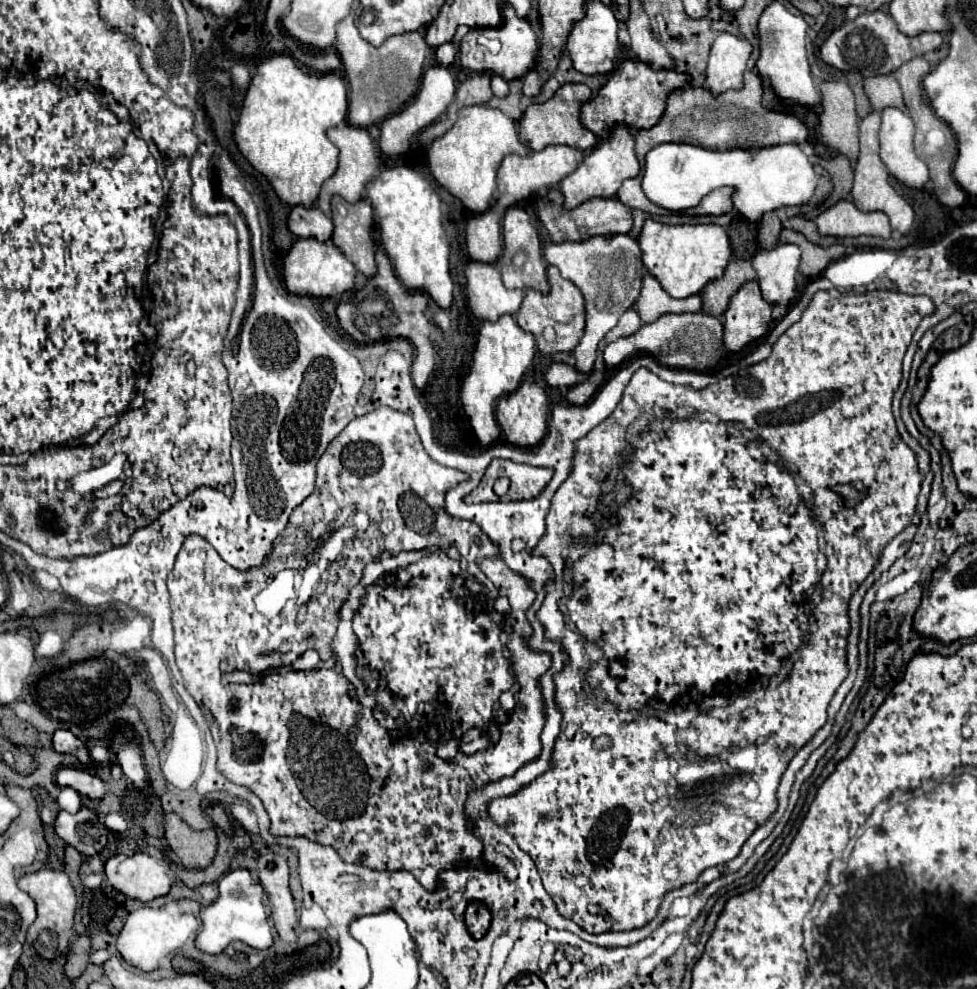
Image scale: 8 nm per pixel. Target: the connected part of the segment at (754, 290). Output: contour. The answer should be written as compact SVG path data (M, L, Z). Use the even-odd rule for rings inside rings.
M747 282L731 298L725 312L725 348L739 352L747 344L767 336L771 326L771 306L761 298L759 284Z

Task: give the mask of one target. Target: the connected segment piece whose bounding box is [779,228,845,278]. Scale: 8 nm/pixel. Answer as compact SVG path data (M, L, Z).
M781 230L779 240L791 240L793 244L797 244L801 248L801 266L799 270L809 276L809 278L817 278L823 274L823 270L837 258L845 256L845 246L843 244L833 244L829 248L819 248L815 244L811 244L803 234L795 232L795 230Z

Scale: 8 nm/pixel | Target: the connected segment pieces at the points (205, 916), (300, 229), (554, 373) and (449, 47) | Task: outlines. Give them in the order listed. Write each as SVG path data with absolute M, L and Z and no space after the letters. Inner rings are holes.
M233 870L225 874L219 880L219 898L213 904L201 908L203 930L195 940L197 948L207 954L221 954L235 940L241 940L257 950L269 948L273 944L273 936L261 896L263 888L251 880L251 874L247 870Z
M295 206L287 222L289 230L299 238L317 238L319 242L331 240L333 222L319 208Z
M553 362L551 368L545 374L545 380L553 388L561 388L561 386L571 388L571 386L575 386L579 382L579 374L577 374L575 368L571 368L571 366L563 364L563 362Z
M449 42L449 44L441 44L439 48L435 48L435 54L437 54L439 64L449 66L449 64L455 60L455 56L457 56L457 48L455 48L451 42Z

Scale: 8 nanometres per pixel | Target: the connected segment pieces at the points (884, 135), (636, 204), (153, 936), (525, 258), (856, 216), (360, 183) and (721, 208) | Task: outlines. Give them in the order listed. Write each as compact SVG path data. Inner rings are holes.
M897 108L883 110L883 122L879 130L881 160L899 182L921 190L929 180L929 168L913 150L913 134L915 124L907 112Z
M633 180L631 184L627 184L627 188L621 186L619 192L617 192L617 198L619 198L629 210L643 210L643 212L647 212L647 214L657 214L657 216L665 214L663 208L659 208L657 204L651 204L651 202L647 200L647 196L645 196L643 190L641 190L641 182L637 182L637 180Z
M143 906L143 908L137 908L133 910L127 920L125 920L125 926L123 930L119 932L117 936L117 950L121 954L121 958L143 970L143 972L153 972L159 968L159 960L165 958L167 954L175 952L177 948L181 948L185 944L185 940L195 934L199 930L199 922L193 914L181 914L181 916L173 916L169 910L165 908L149 908L149 906Z
M513 206L505 212L503 238L505 238L505 248L503 248L503 256L499 258L499 268L501 268L505 288L509 288L509 290L513 290L513 288L531 288L531 290L537 290L541 294L547 294L549 292L547 262L543 258L537 228L531 224L531 218L523 208Z
M839 200L835 206L827 208L817 216L817 228L821 236L879 236L891 238L891 226L883 212L859 212L853 202Z
M337 126L337 128L331 128L327 130L327 138L339 148L339 168L337 172L323 184L321 188L321 194L317 198L315 205L319 206L327 216L331 214L331 198L337 194L341 198L345 198L347 202L355 204L357 200L361 200L361 194L367 186L367 182L371 182L377 172L379 172L379 160L377 160L377 152L375 152L375 146L369 138L369 132L365 128L355 128L355 126Z
M719 188L711 194L707 194L701 204L697 206L697 216L705 216L705 214L713 214L713 216L721 216L733 210L731 204L731 188Z

